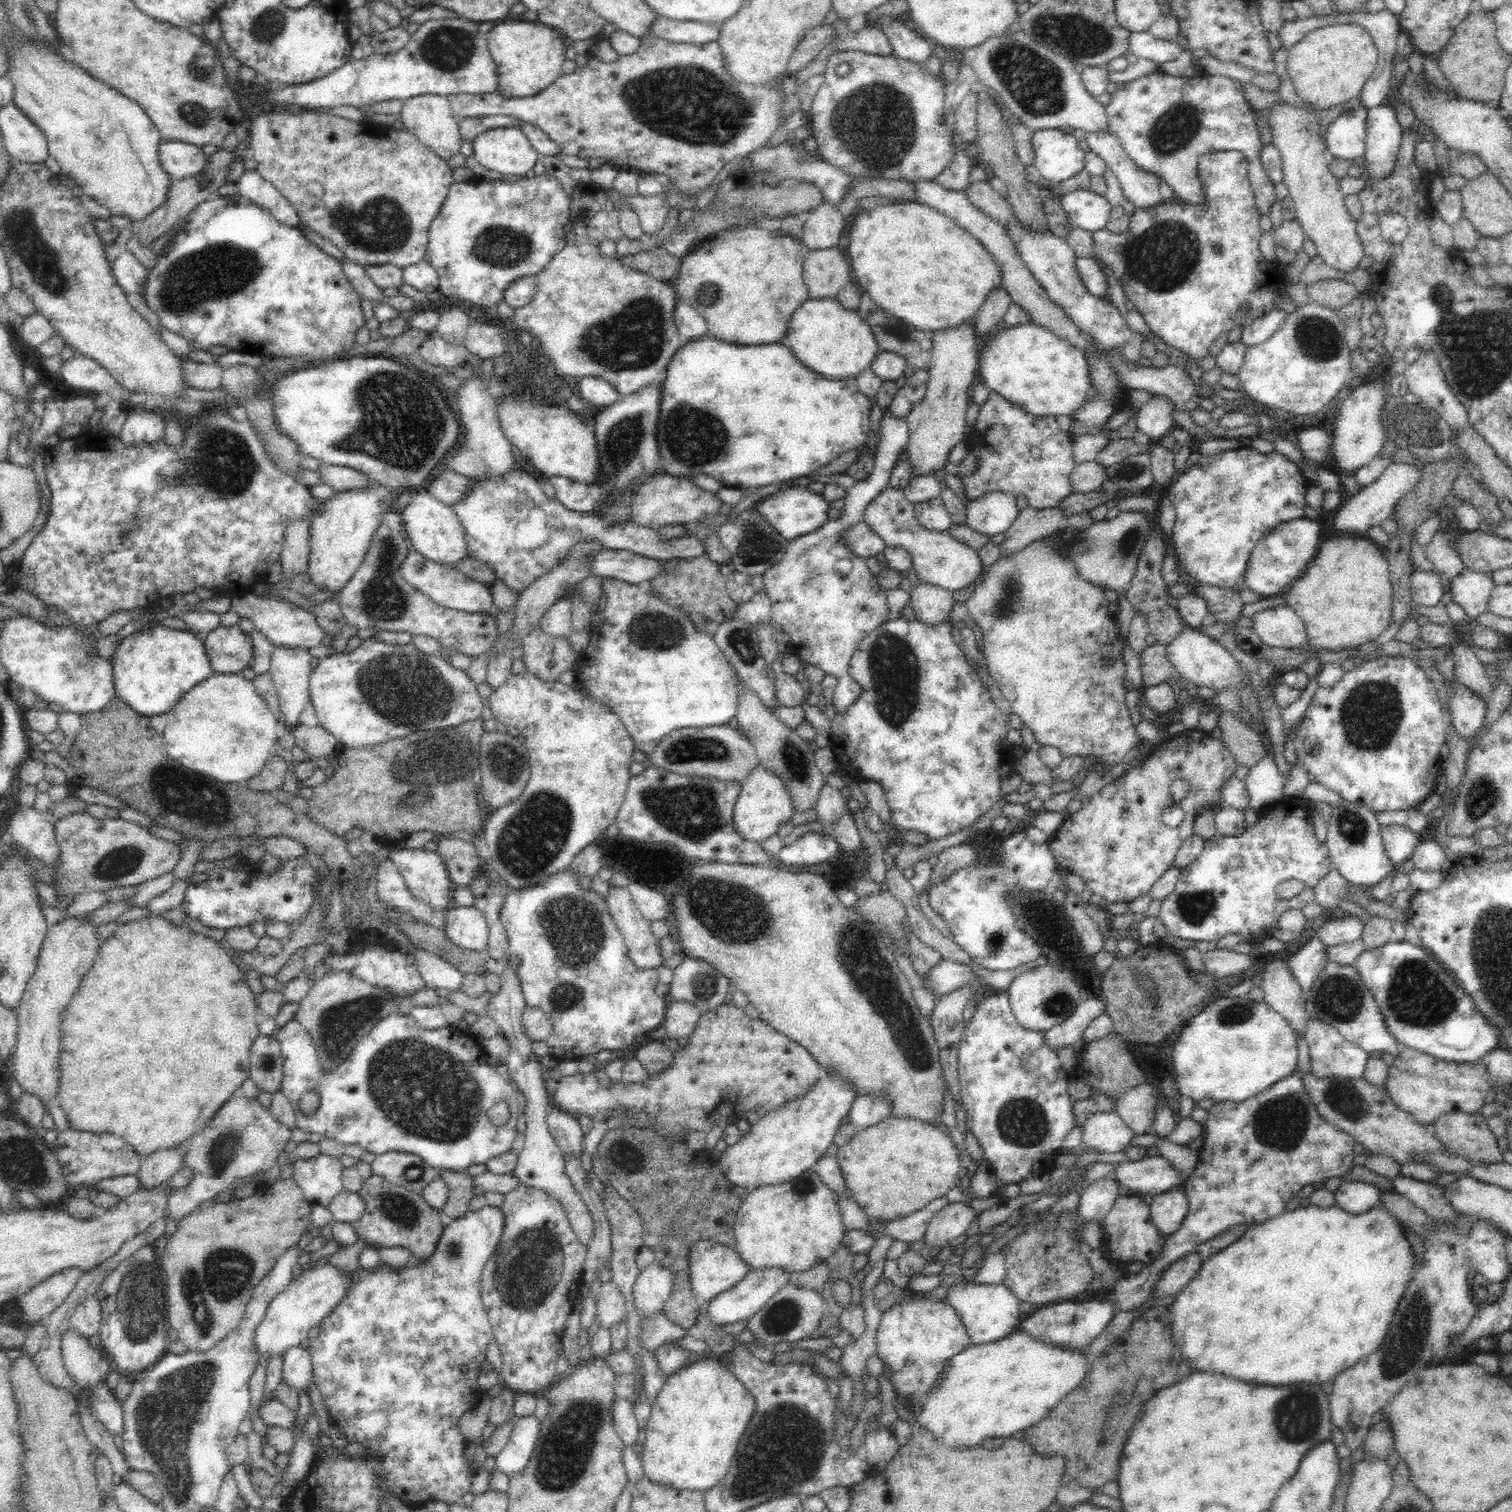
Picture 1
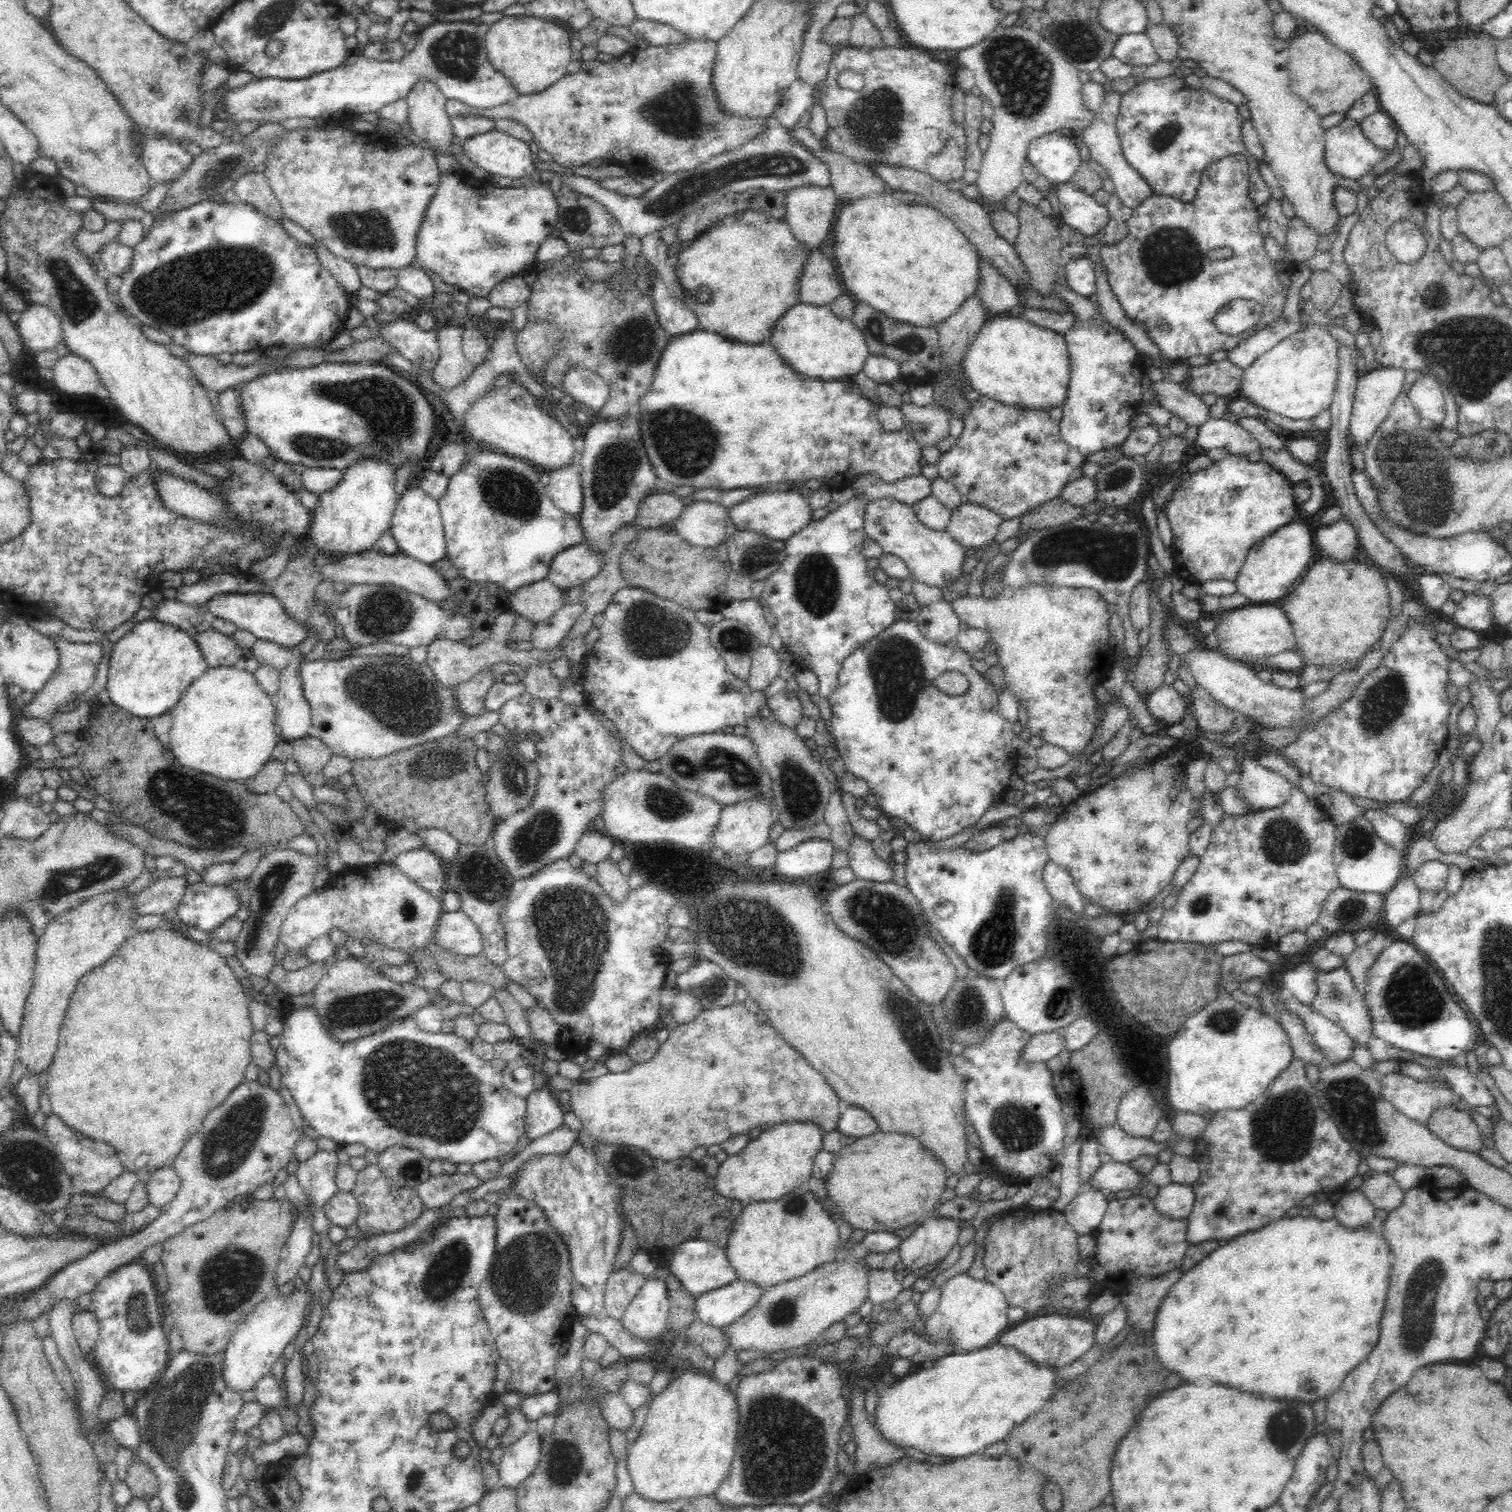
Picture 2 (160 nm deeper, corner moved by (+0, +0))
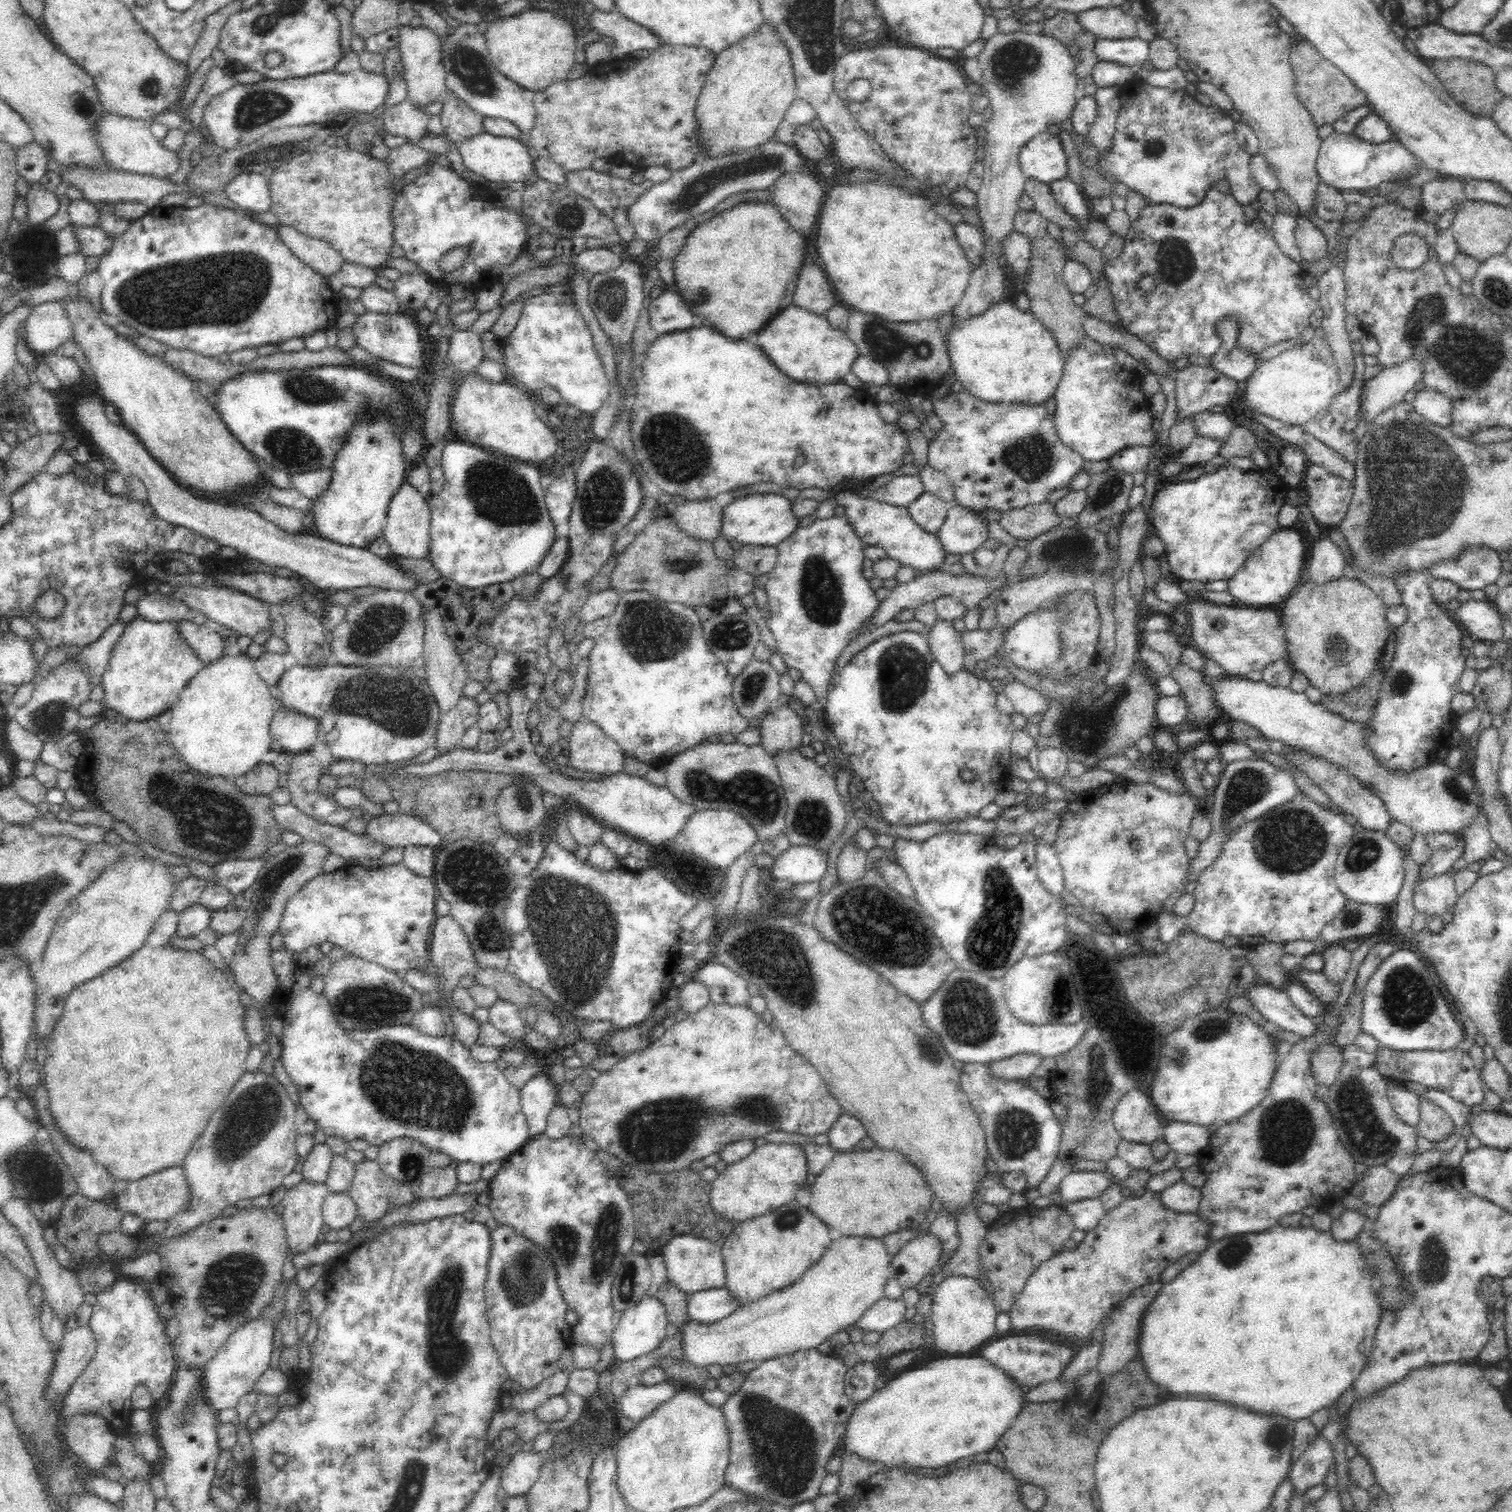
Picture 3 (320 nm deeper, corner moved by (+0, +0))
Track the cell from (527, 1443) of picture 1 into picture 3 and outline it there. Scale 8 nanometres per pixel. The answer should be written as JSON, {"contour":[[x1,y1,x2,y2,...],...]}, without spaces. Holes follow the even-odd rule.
{"contour":[[521,1451,512,1456,501,1478,501,1488,506,1491,507,1497,514,1498,530,1492,539,1478,543,1460,543,1454,535,1451]]}

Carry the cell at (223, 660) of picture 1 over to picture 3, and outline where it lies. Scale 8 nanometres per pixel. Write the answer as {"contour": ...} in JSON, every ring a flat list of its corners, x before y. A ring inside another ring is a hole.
{"contour":[[178,620,173,622,178,633,205,664,221,658,224,650,224,638,216,632,209,632,204,625,197,625,194,621]]}

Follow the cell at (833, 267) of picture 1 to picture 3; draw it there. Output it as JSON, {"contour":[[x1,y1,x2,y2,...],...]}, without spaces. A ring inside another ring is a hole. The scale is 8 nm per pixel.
{"contour":[[808,263,802,268,793,294,793,305,824,315,835,306,835,292,824,270,816,264]]}

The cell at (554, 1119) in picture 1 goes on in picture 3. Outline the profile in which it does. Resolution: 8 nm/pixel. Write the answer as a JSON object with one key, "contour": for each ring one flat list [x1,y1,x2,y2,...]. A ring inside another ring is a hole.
{"contour":[[546,1073,536,1074,518,1089,520,1106,528,1120,529,1139,544,1133,547,1117,558,1102,558,1087]]}

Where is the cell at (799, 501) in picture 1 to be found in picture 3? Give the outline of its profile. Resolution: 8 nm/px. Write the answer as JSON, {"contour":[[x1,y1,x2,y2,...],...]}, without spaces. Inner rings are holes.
{"contour":[[779,490,736,498,723,509,721,534,727,541,737,541,744,546,776,547,797,530,798,519,791,512,792,504,793,501,786,500]]}

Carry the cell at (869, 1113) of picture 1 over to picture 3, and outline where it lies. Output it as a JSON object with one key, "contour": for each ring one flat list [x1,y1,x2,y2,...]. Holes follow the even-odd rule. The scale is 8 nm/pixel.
{"contour":[[844,1112,827,1132,826,1137,826,1144,830,1145,834,1154,845,1153,852,1151,866,1137,866,1131,860,1120]]}

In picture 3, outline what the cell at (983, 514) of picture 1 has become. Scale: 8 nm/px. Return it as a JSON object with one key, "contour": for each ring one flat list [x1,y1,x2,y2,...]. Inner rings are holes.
{"contour":[[956,502,950,505,945,522,935,534,944,553,956,555,976,551,988,539,983,516]]}

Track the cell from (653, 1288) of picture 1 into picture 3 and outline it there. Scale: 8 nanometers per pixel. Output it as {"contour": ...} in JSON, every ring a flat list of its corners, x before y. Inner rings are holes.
{"contour":[[645,1296,630,1308,623,1311,621,1317,617,1318,611,1336,614,1360,628,1362,652,1352,666,1336,666,1326,669,1320,664,1312,664,1306,655,1296]]}

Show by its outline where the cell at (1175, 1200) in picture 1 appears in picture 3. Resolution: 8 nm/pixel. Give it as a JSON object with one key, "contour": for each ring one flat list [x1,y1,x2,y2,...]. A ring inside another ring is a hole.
{"contour":[[1183,1180,1160,1191,1160,1200,1168,1210,1174,1212,1194,1212,1199,1209,1201,1188,1186,1184]]}

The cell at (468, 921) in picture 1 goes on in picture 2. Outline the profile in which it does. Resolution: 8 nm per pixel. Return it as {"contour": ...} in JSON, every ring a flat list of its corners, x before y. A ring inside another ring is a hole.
{"contour":[[460,909,456,912,442,912,433,936,436,945,460,957,476,956,482,952,478,927]]}

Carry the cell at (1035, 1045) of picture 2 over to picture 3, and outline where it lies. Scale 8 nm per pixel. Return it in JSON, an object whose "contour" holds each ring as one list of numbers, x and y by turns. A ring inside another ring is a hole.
{"contour":[[1020,1054,1020,1056,1012,1056,1008,1059,990,1063,988,1073,998,1079,1002,1079,1002,1081,1025,1080,1033,1075,1034,1070,1040,1064,1040,1060,1042,1060,1040,1056]]}

